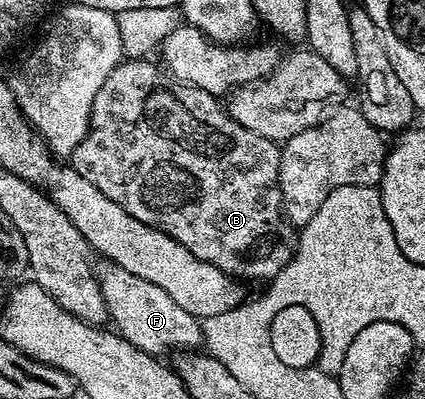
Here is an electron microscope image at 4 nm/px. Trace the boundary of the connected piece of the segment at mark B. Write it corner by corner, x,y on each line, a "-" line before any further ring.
126,58
103,81
95,93
95,105
91,105
89,132
73,151
71,166
131,217
167,233
183,249
191,249
199,261
207,261
238,281
272,281
295,250
295,231
281,210
277,187
281,147
243,129
223,109
218,96
174,83
156,62
149,62
153,61

